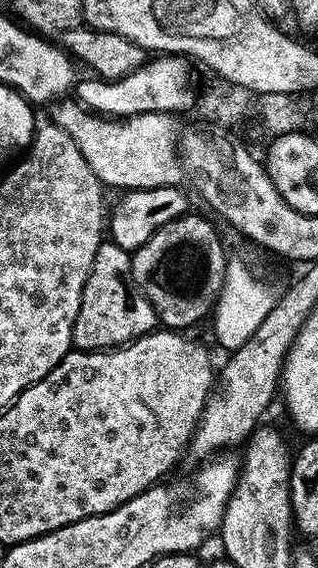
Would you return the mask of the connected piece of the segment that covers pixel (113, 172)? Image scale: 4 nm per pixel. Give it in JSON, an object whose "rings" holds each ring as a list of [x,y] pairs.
{"rings":[[[77,99],[59,100],[53,109],[53,124],[72,135],[76,147],[80,147],[80,155],[88,159],[88,167],[92,167],[103,186],[129,191],[179,186],[183,182],[185,174],[177,151],[182,125],[173,112],[138,113],[122,120],[99,115]]]}

